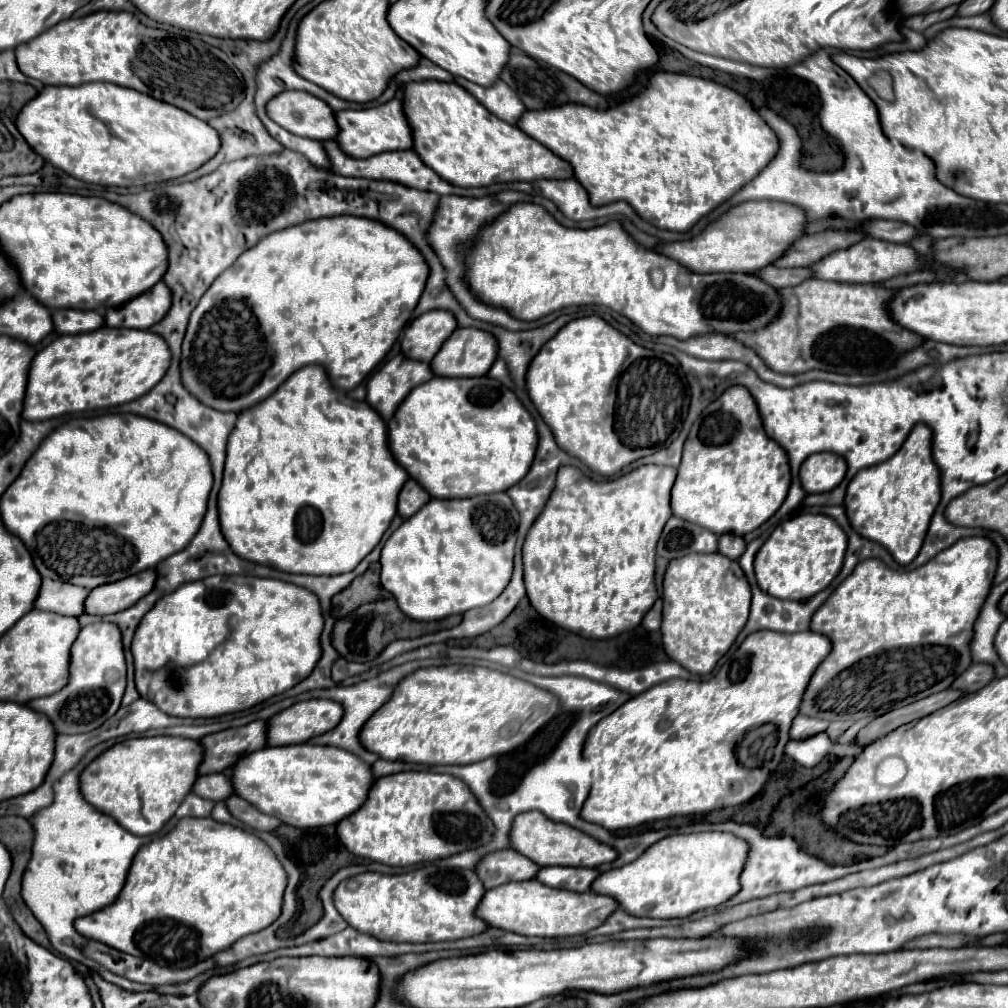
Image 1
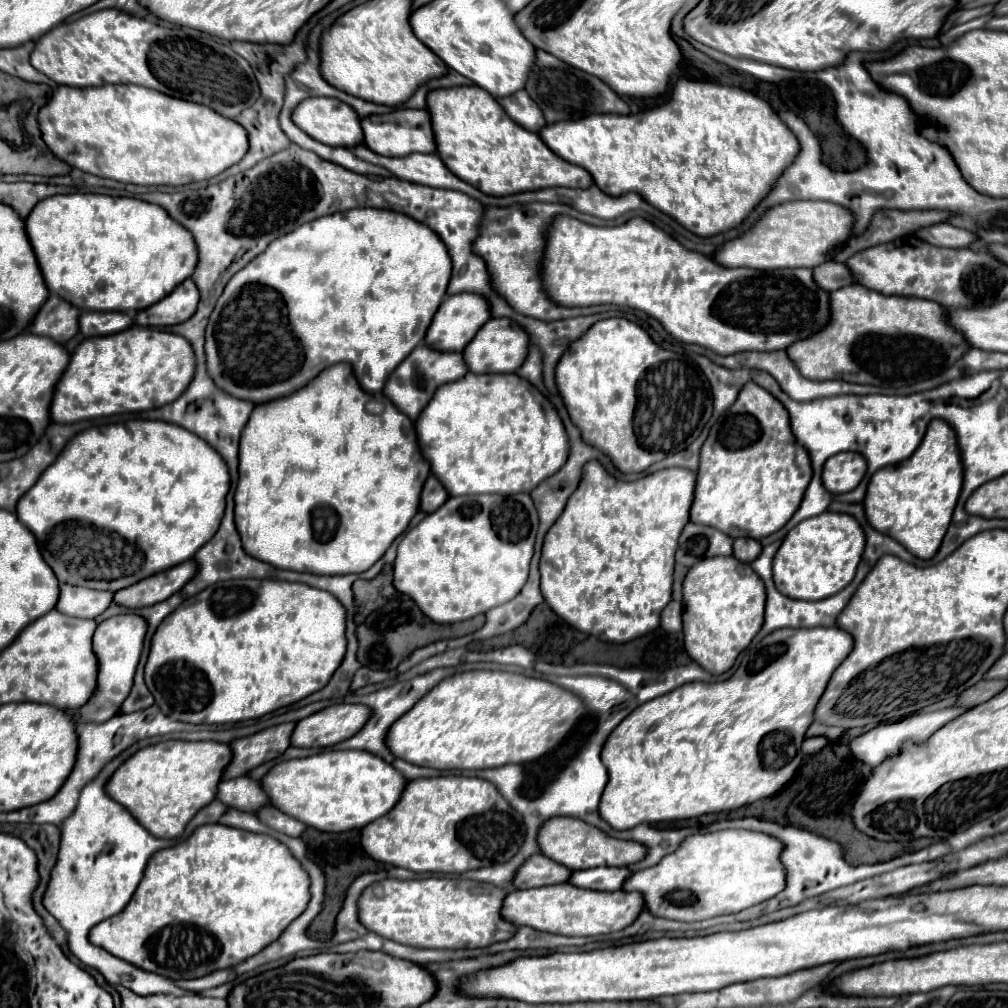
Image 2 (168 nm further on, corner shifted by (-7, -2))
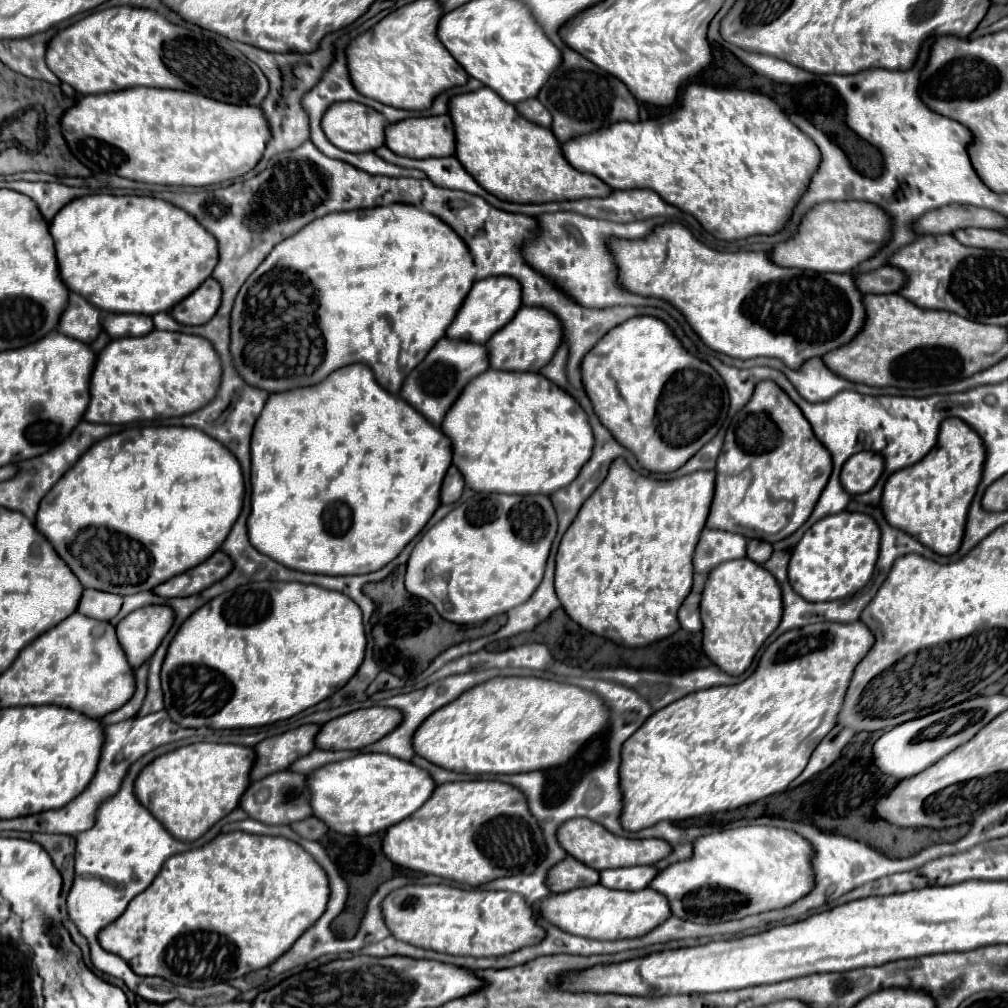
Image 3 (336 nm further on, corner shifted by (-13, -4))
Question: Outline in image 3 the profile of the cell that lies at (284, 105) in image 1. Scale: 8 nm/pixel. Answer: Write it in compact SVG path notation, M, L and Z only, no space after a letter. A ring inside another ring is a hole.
M334 102L326 116L322 116L322 130L326 130L326 136L334 146L346 152L372 152L384 146L384 126L386 120L380 112L358 102Z

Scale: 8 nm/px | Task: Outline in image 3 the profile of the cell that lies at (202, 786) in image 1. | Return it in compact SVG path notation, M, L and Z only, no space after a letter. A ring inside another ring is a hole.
M278 772L272 776L266 776L258 782L252 782L248 790L240 798L240 808L254 820L264 824L292 824L296 820L302 820L310 816L310 802L308 802L308 788L306 788L306 776L294 774L294 772Z

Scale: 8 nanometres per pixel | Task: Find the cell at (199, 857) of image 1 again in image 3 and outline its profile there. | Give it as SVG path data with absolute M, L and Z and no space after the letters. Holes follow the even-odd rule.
M228 832L228 834L218 834L214 840L210 840L208 844L182 852L178 856L170 856L162 870L158 872L158 876L154 878L154 882L140 892L126 908L126 912L114 920L112 924L108 924L106 928L100 930L98 934L98 942L104 950L118 954L120 958L124 958L130 968L138 974L138 976L160 976L166 978L178 986L192 986L192 988L206 988L212 984L220 984L220 982L228 982L232 978L240 978L252 970L260 970L262 966L272 964L278 956L282 956L296 940L298 936L312 926L312 922L316 922L328 902L328 878L326 872L314 862L314 858L310 854L306 854L306 850L302 850L296 842L282 838L282 836L254 836L248 832Z

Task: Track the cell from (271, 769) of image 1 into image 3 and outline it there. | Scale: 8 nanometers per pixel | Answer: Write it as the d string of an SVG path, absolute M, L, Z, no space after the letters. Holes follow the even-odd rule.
M374 752L330 762L310 772L306 782L310 788L312 814L330 830L348 836L370 836L388 830L416 812L436 786L430 774L412 762Z

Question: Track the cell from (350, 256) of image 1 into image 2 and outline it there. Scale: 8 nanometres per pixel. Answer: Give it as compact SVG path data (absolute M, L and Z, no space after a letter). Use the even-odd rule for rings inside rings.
M354 208L348 212L338 212L336 216L322 216L320 220L312 220L308 224L302 224L294 232L288 232L280 238L276 238L264 254L256 256L246 268L236 272L232 280L226 284L222 296L216 302L216 308L210 316L208 328L206 328L206 362L208 362L208 374L212 374L218 388L230 392L232 396L240 400L250 400L254 404L262 404L274 398L288 396L302 386L306 386L312 378L316 378L324 368L348 362L354 368L354 374L360 382L360 386L366 392L380 392L388 380L388 376L396 370L396 366L424 340L426 330L442 304L442 298L446 296L448 282L452 276L452 260L448 254L448 248L442 244L440 236L436 236L434 230L426 228L426 224L412 220L400 212L392 210L380 210L380 208Z

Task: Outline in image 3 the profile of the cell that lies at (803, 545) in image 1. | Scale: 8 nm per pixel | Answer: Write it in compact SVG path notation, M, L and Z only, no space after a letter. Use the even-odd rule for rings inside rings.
M840 512L818 520L796 544L788 564L788 578L804 600L840 600L860 590L872 576L880 548L880 530L872 516L862 512Z

